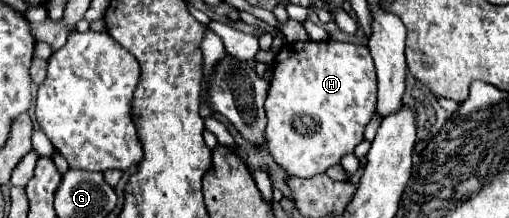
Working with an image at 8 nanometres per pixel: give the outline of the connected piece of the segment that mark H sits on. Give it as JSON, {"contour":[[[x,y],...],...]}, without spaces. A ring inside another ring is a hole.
{"contour":[[[305,40],[285,44],[275,56],[273,76],[265,100],[267,110],[267,150],[273,160],[289,174],[299,178],[311,178],[337,164],[345,154],[363,140],[365,126],[375,114],[377,100],[377,76],[369,50],[365,46],[335,42],[335,40]]]}

